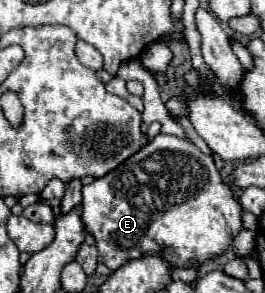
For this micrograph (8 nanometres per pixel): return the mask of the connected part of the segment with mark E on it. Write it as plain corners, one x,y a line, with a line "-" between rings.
160,133
154,137
120,167
100,179
94,179
90,185
84,185
82,197
84,229
94,237
100,261
112,271
130,259
142,257
146,251
162,253
164,259
174,267
190,267
196,263
202,265
206,259
224,253
224,249
242,229
242,207
232,197
230,187
222,183
212,157
202,153
188,139
174,135

